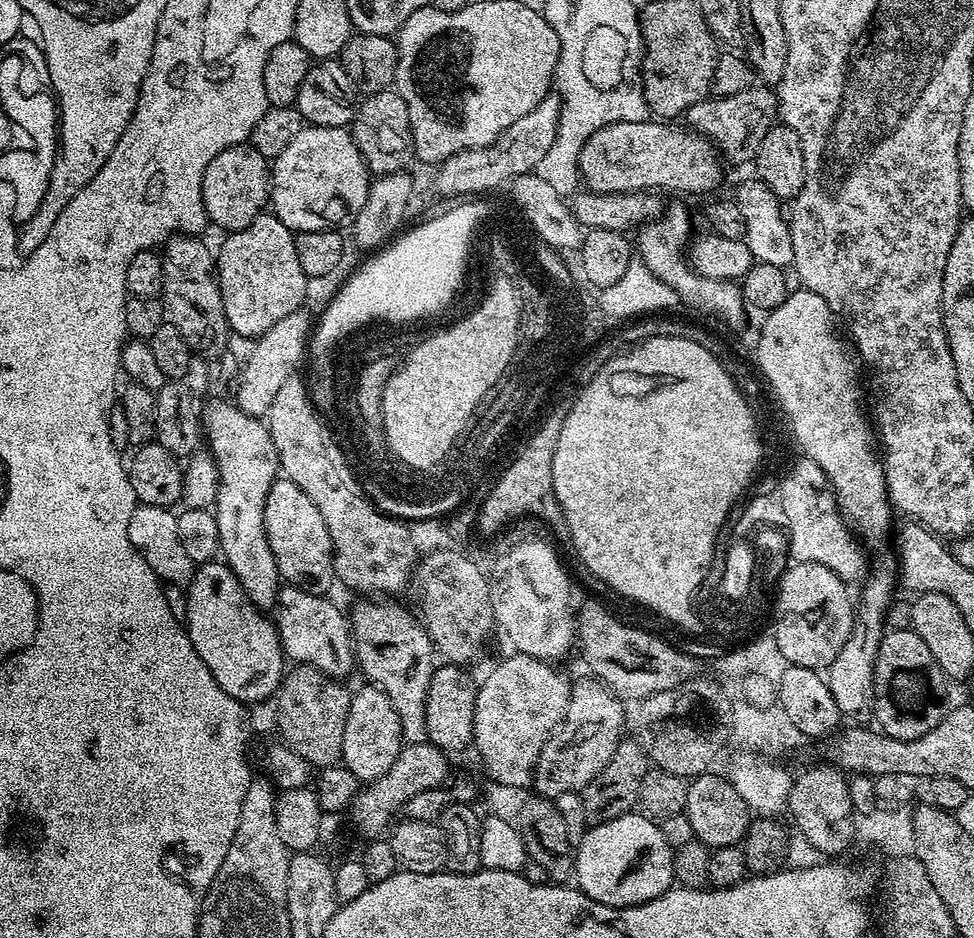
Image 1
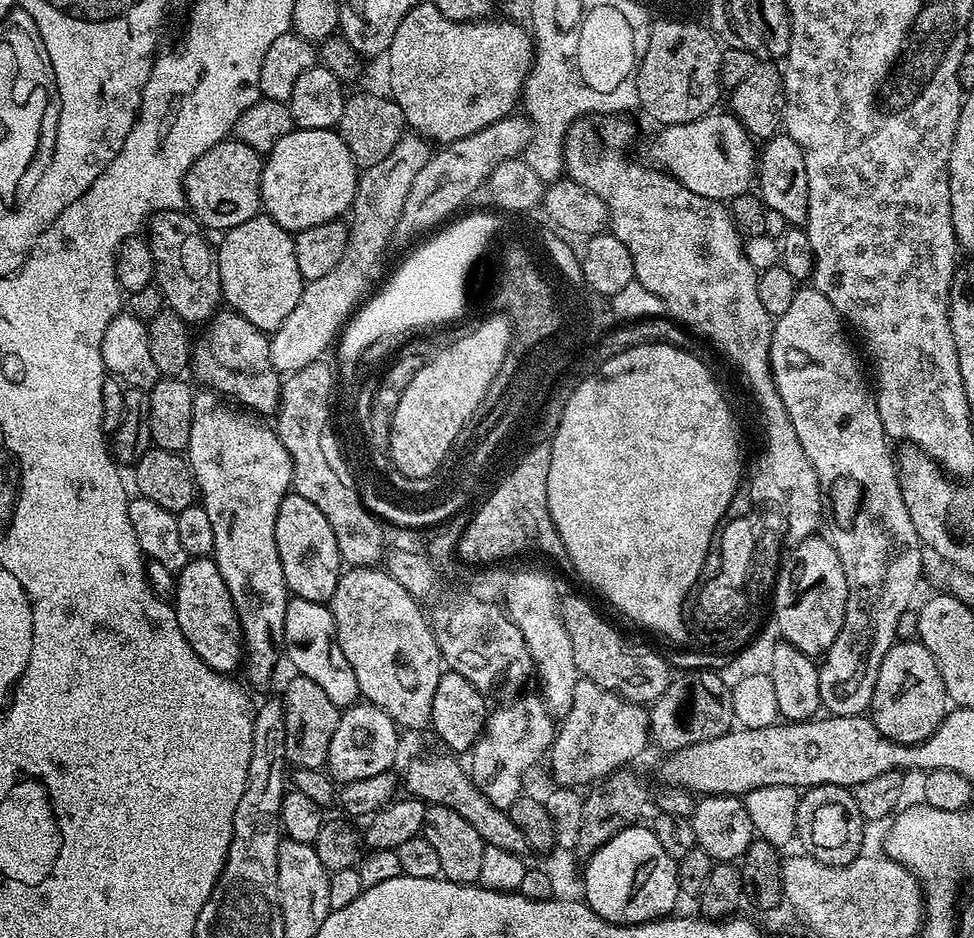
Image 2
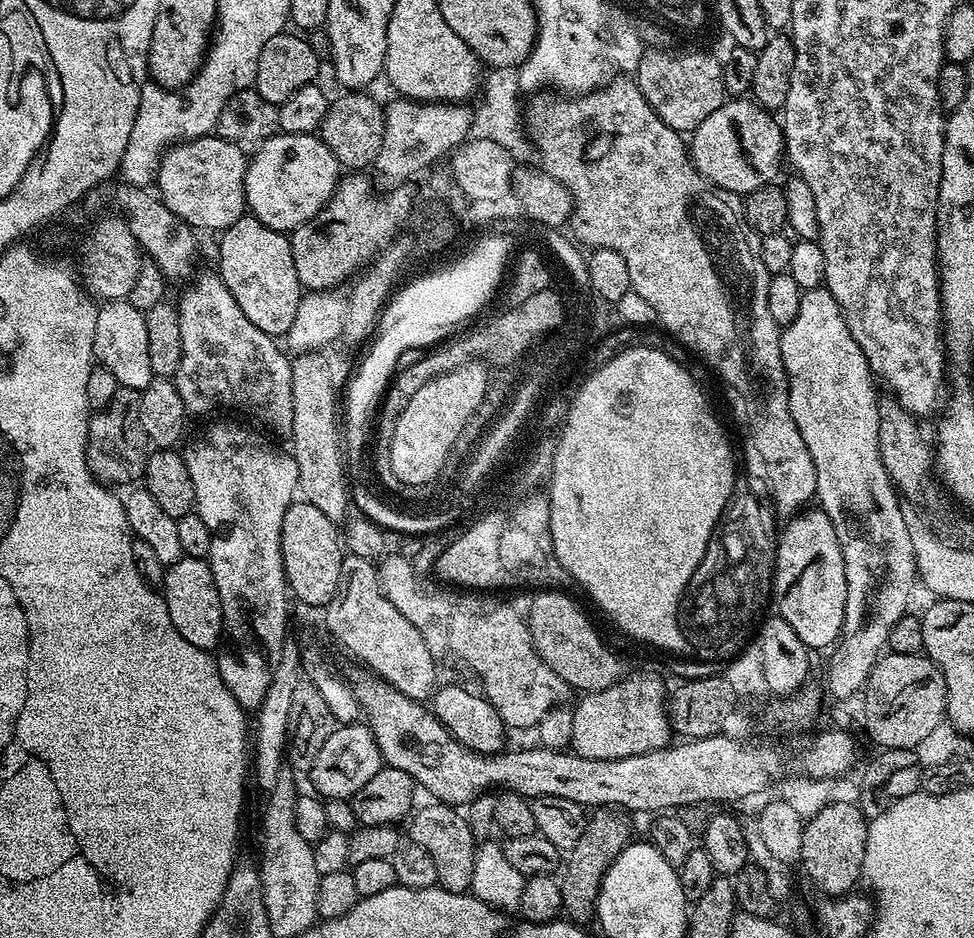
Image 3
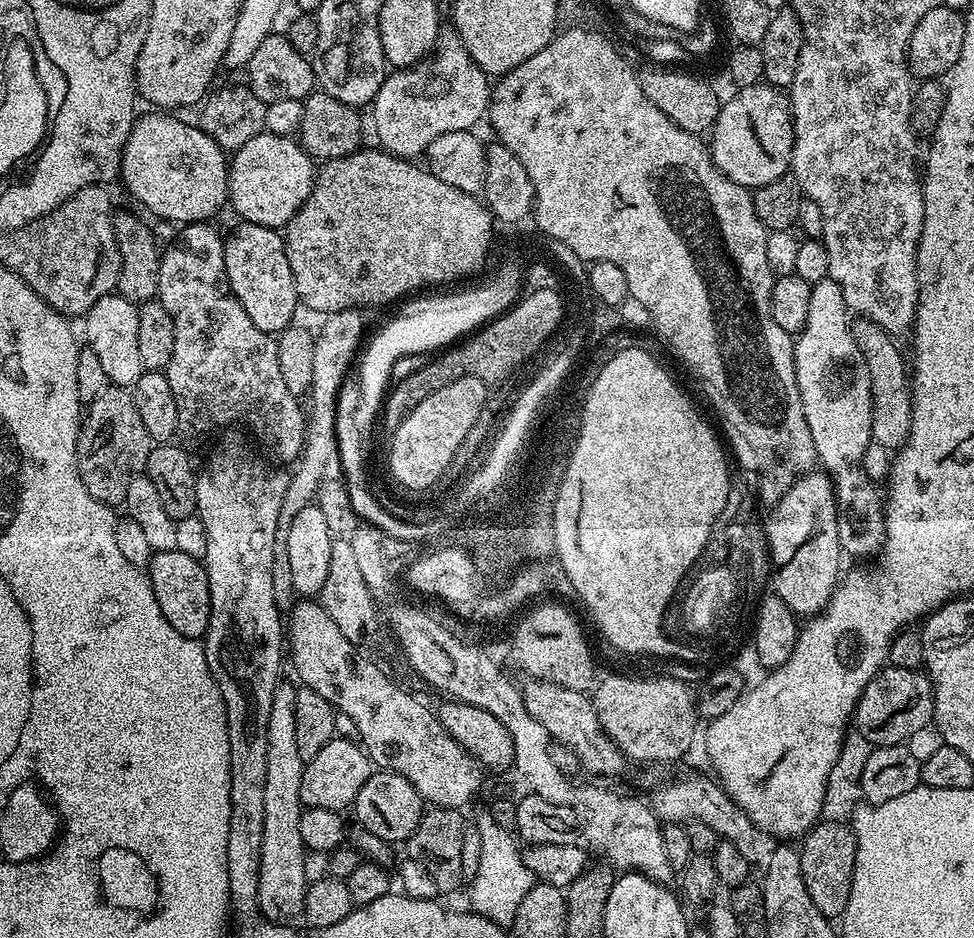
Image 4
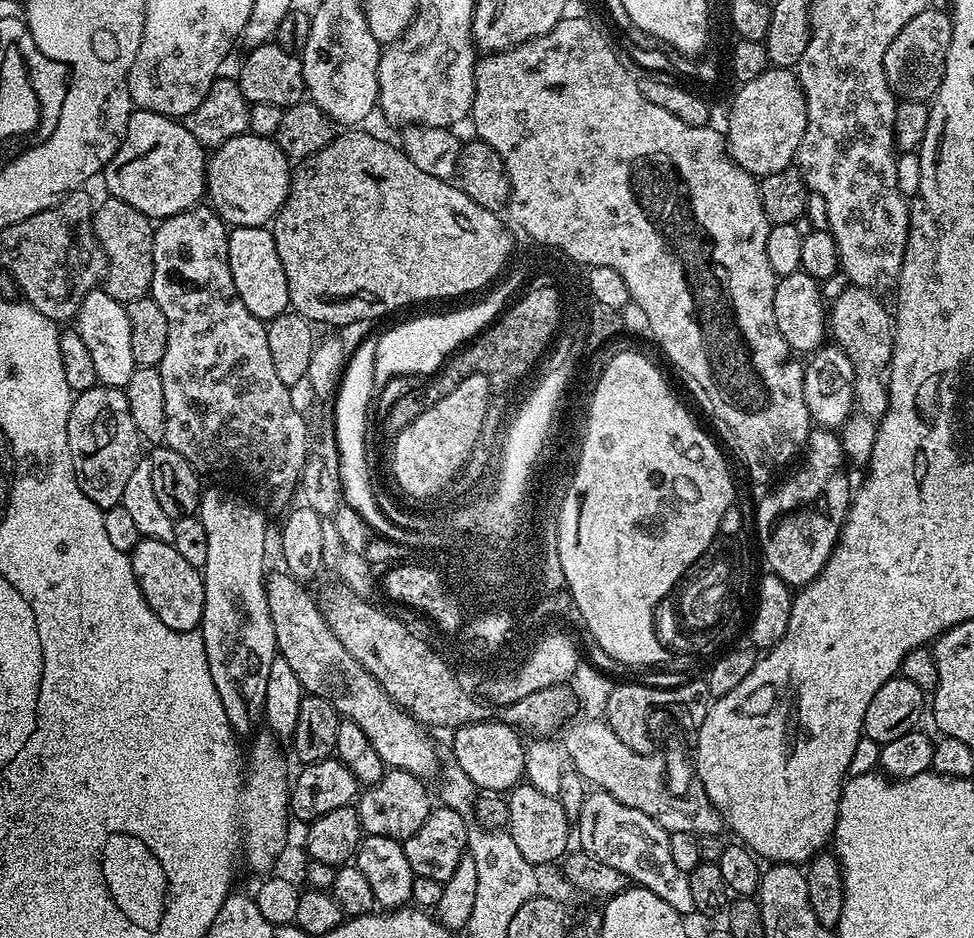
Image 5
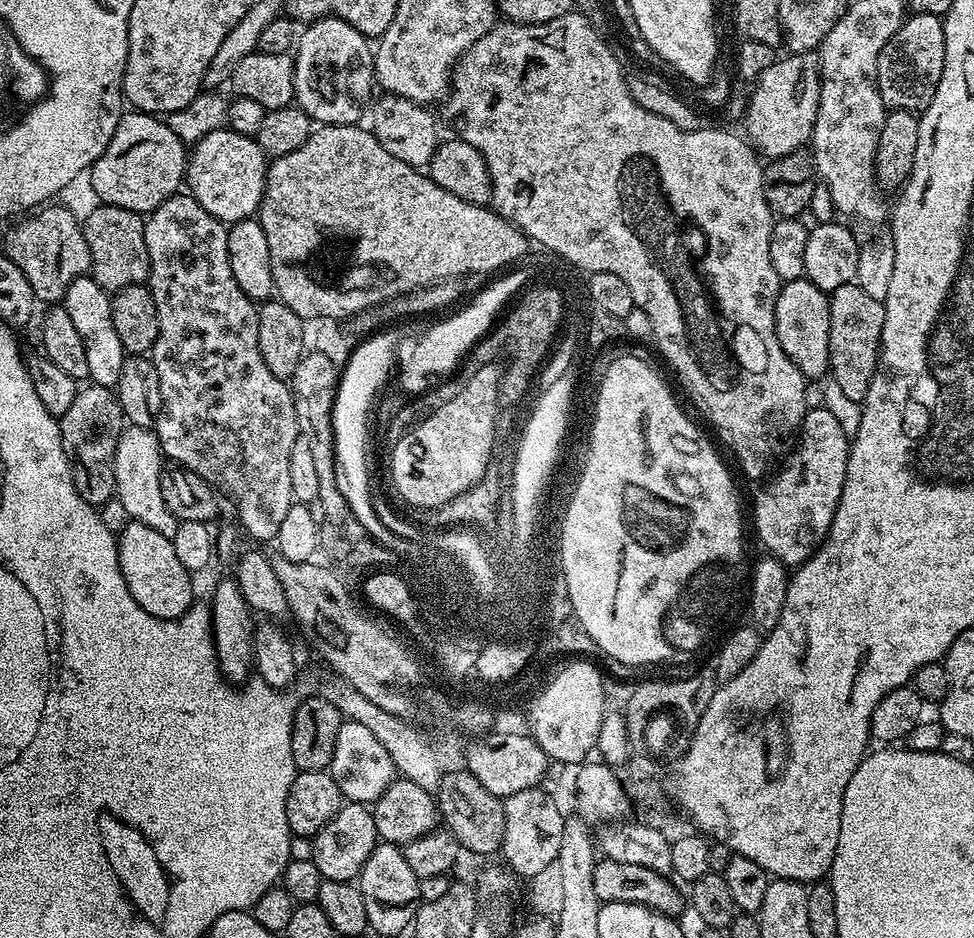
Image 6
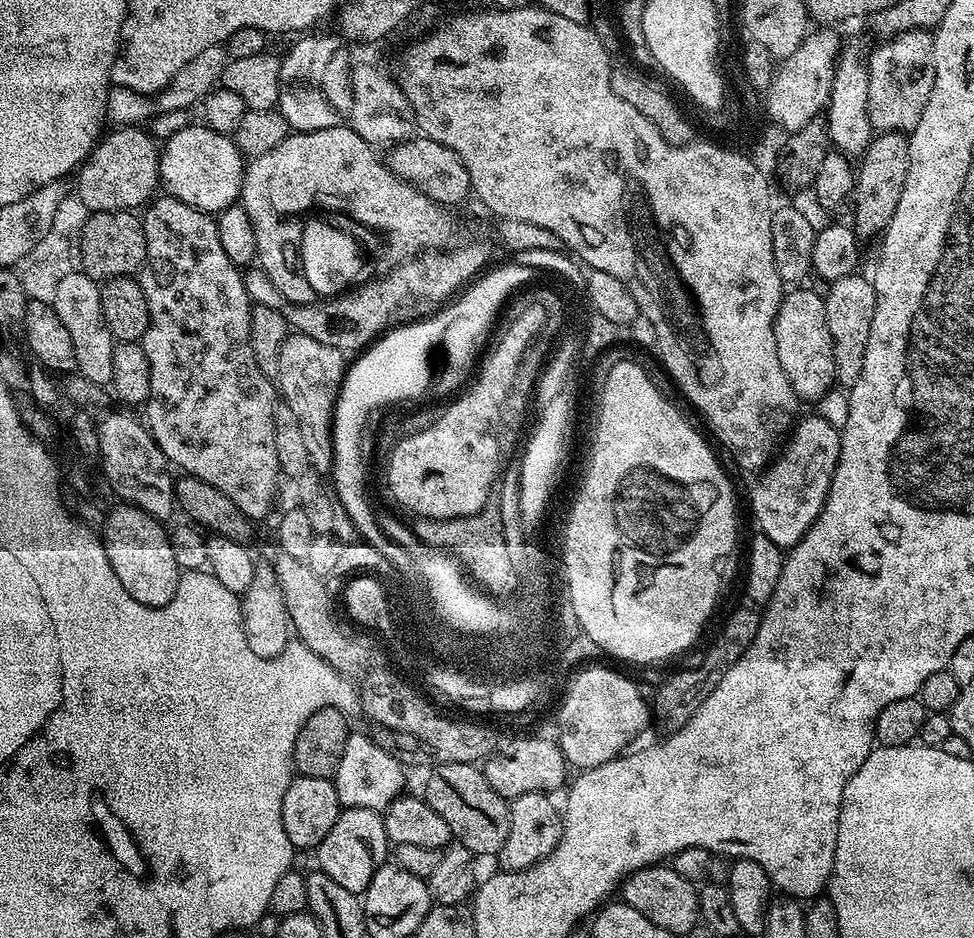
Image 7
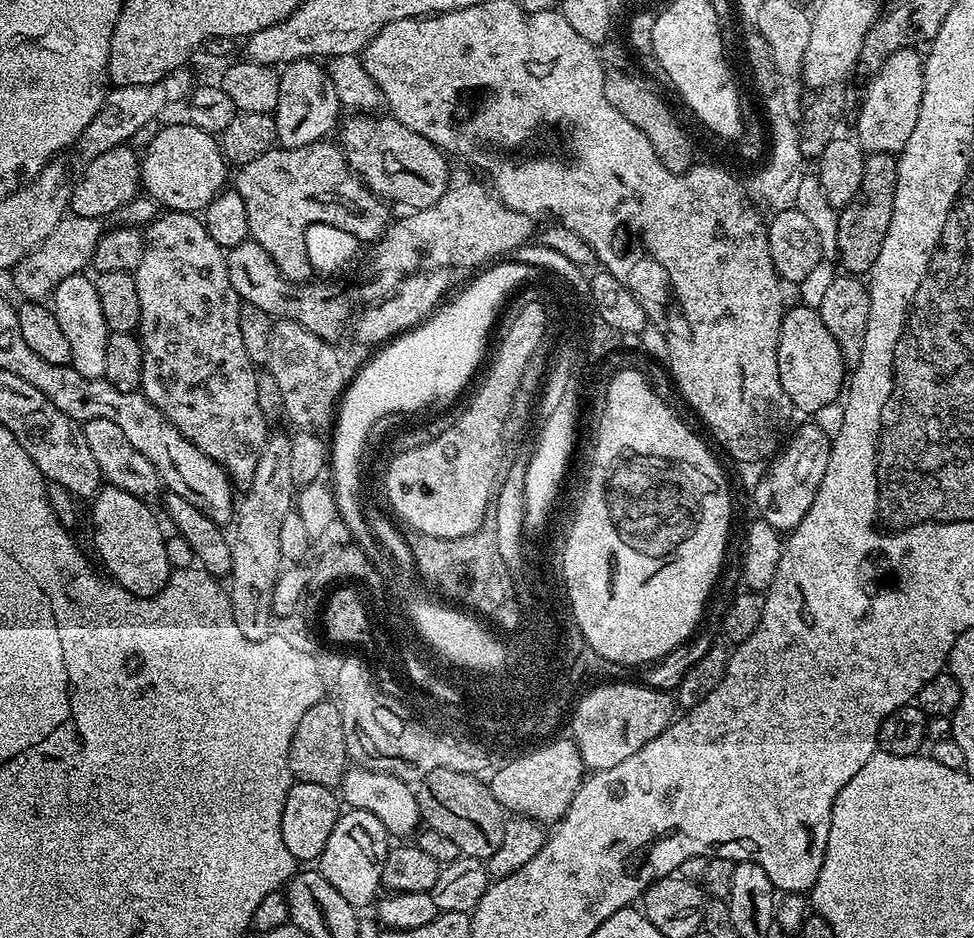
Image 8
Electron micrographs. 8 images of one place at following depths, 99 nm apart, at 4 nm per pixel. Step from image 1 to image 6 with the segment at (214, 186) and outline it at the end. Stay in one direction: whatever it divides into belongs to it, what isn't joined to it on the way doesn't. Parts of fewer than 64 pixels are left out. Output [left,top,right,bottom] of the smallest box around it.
[90,111,189,214]

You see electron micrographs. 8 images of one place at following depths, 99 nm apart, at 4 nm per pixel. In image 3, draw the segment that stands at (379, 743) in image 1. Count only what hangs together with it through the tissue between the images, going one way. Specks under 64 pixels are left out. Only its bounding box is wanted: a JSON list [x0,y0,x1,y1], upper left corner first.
[310,723,382,801]

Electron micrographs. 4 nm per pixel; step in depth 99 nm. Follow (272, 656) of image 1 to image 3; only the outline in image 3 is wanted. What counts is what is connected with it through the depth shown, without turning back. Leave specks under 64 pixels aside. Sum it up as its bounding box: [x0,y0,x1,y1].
[162,555,224,650]

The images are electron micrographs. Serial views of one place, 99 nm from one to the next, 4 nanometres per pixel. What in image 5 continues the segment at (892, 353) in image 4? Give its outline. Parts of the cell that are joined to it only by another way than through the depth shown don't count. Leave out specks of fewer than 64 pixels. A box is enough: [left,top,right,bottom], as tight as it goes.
[826,286,894,421]

